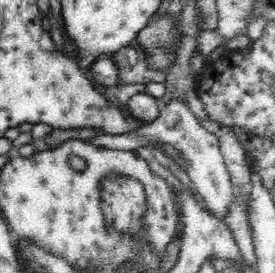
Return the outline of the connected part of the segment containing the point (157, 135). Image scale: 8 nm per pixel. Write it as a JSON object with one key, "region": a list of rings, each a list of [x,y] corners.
{"region":[[[174,100],[166,106],[161,106],[159,115],[147,124],[140,126],[128,133],[111,135],[103,134],[91,140],[92,144],[102,148],[113,148],[121,151],[134,151],[139,148],[150,147],[154,144],[170,145],[178,151],[178,157],[182,159],[182,165],[186,168],[190,180],[196,190],[204,198],[208,211],[215,218],[222,219],[226,206],[232,202],[232,182],[220,153],[220,140],[218,136],[208,132],[206,128],[198,123],[198,119],[185,102]]]}

